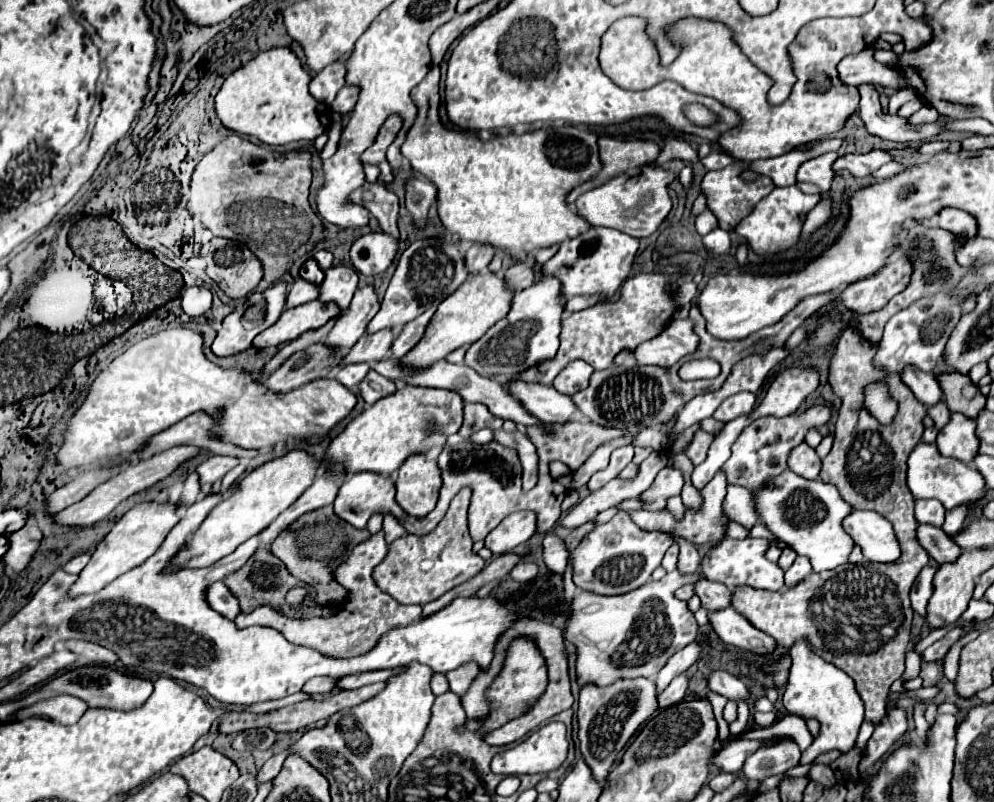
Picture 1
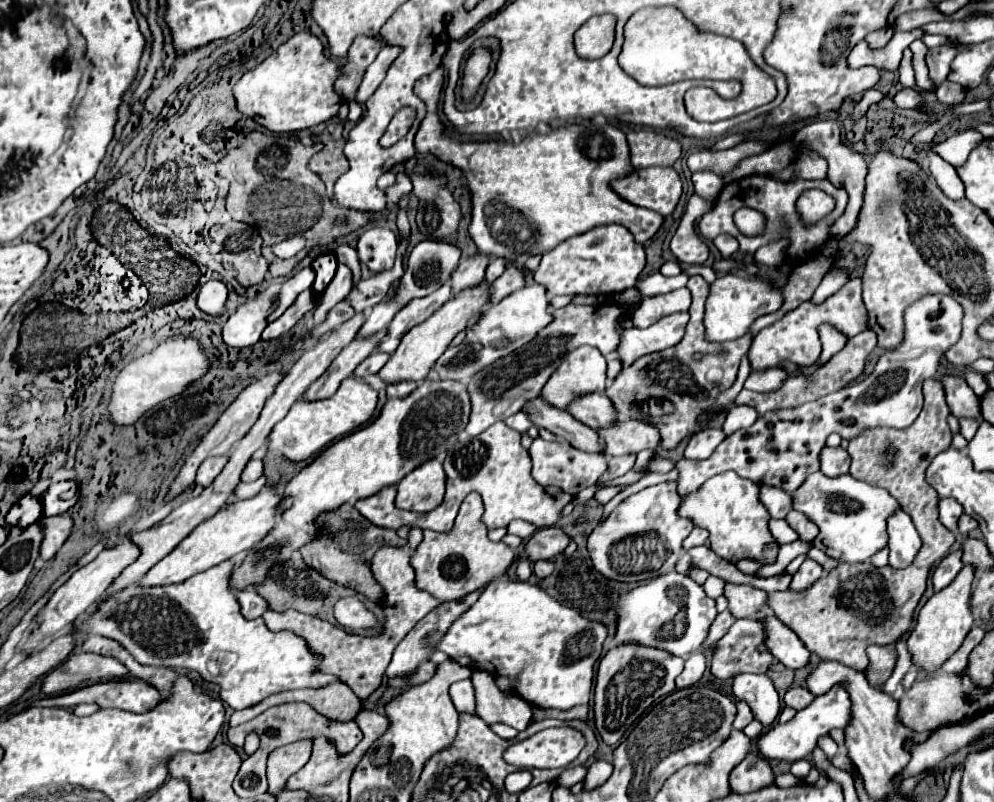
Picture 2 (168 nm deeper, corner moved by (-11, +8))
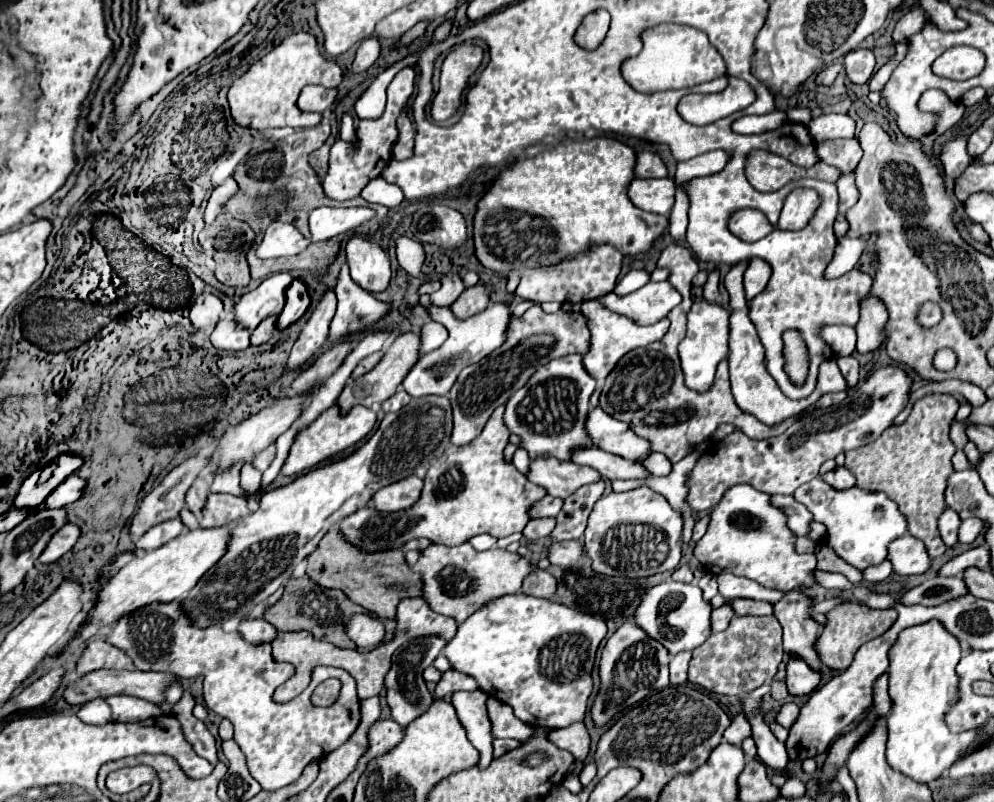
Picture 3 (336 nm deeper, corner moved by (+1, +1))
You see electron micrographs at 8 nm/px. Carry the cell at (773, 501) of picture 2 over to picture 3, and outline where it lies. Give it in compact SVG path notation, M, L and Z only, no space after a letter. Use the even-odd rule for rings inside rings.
M772 495L770 503L774 507L778 507L786 519L788 519L788 527L796 533L796 535L808 535L808 523L812 521L812 515L808 515L806 507L796 503L790 495Z

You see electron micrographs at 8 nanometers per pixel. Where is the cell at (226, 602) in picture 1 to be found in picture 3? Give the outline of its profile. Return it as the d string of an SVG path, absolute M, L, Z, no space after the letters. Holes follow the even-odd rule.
M244 617L238 623L240 635L250 643L270 643L276 637L276 627L272 627L268 621L258 617Z

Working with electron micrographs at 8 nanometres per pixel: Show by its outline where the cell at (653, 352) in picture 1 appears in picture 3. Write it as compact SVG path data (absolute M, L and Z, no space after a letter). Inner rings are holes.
M586 301L580 311L588 317L588 327L590 327L590 333L592 333L590 351L588 351L588 355L584 355L584 367L588 367L588 373L600 383L608 377L608 373L616 367L616 363L626 353L630 353L632 349L638 349L638 347L646 347L654 341L660 341L668 333L668 325L670 325L668 319L662 319L660 323L656 323L652 327L634 325L628 317L606 309L600 301Z

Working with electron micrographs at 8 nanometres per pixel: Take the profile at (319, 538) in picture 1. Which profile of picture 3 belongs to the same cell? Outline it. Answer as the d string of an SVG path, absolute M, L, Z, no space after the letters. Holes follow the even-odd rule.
M334 527L324 535L320 547L306 557L308 577L328 589L340 589L346 597L370 613L376 613L384 619L394 619L396 605L406 595L420 595L420 577L408 567L404 553L400 549L368 553L348 543L340 533L340 527Z

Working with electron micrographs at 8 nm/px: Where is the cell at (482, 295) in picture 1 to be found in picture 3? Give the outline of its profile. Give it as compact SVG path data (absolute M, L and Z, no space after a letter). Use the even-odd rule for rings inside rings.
M408 331L408 333L398 335L396 341L388 347L388 351L384 351L382 361L372 371L368 371L366 375L362 375L362 377L352 379L352 381L346 383L342 395L338 397L338 405L340 405L342 413L346 413L352 405L364 405L364 407L372 407L376 403L380 405L384 399L388 399L398 389L398 385L410 373L412 365L418 363L418 359L420 359L420 333Z

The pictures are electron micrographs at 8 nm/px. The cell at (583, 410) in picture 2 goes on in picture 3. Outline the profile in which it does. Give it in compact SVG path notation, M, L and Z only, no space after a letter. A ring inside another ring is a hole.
M600 405L588 411L586 431L598 449L620 455L624 459L638 461L650 453L648 441L636 437L626 423L612 419L606 411L602 411Z

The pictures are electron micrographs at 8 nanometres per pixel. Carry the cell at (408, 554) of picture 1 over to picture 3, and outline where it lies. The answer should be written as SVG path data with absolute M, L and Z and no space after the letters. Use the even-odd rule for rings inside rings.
M466 543L460 547L430 545L420 551L420 559L412 569L422 579L422 597L428 607L462 623L468 615L472 615L472 611L476 611L476 607L488 603L488 599L520 591L522 579L532 571L532 565L518 553L508 553L506 549L496 547L490 551L476 551Z

